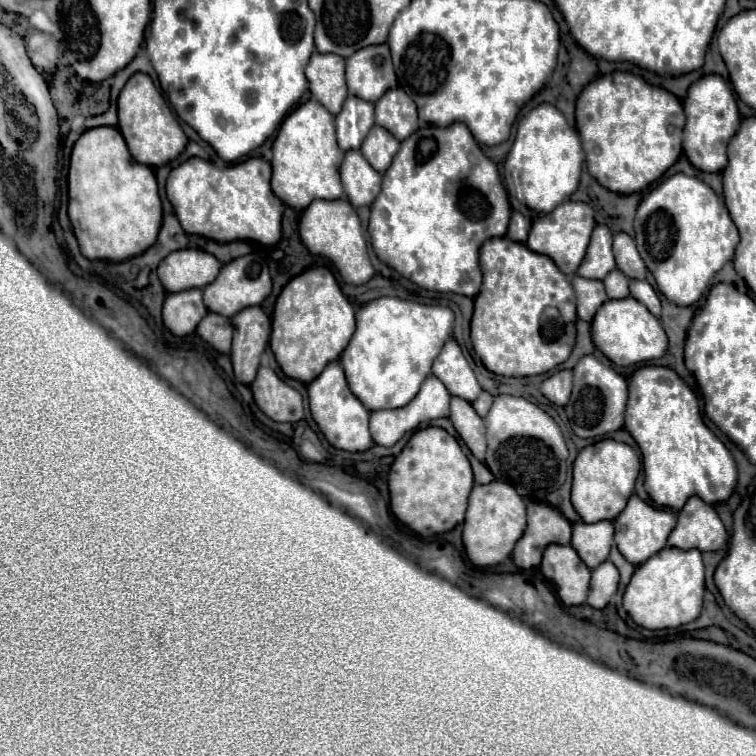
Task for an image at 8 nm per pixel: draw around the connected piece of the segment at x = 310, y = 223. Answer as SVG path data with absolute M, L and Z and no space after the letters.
M344 197L334 199L334 201L316 199L314 203L310 203L302 213L298 233L300 233L302 243L308 247L308 251L330 259L346 283L362 285L374 275L374 267L372 267L368 251L366 251L366 241L362 235L362 225L360 225L358 213L354 207L350 207L348 199L344 199Z

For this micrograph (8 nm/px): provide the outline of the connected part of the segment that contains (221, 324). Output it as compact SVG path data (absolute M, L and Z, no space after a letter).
M208 313L196 329L196 333L220 353L230 353L232 331L234 327L230 319L226 319L224 315L214 315L214 313Z

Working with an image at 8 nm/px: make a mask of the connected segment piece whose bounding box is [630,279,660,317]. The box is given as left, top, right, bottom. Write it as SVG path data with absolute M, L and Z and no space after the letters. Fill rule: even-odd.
M632 279L630 281L630 295L634 299L638 299L640 303L644 303L654 317L660 317L660 299L658 299L656 291L652 289L652 285L646 279L642 279L642 281Z

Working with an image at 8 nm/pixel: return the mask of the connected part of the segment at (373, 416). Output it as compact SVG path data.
M434 375L426 377L426 381L422 383L418 395L406 407L390 409L390 411L372 411L370 413L370 433L372 433L374 443L384 445L384 447L390 447L406 431L414 431L420 423L432 421L432 419L438 419L438 417L448 417L448 403L450 403L450 393L444 387L444 383L438 377L434 377Z

